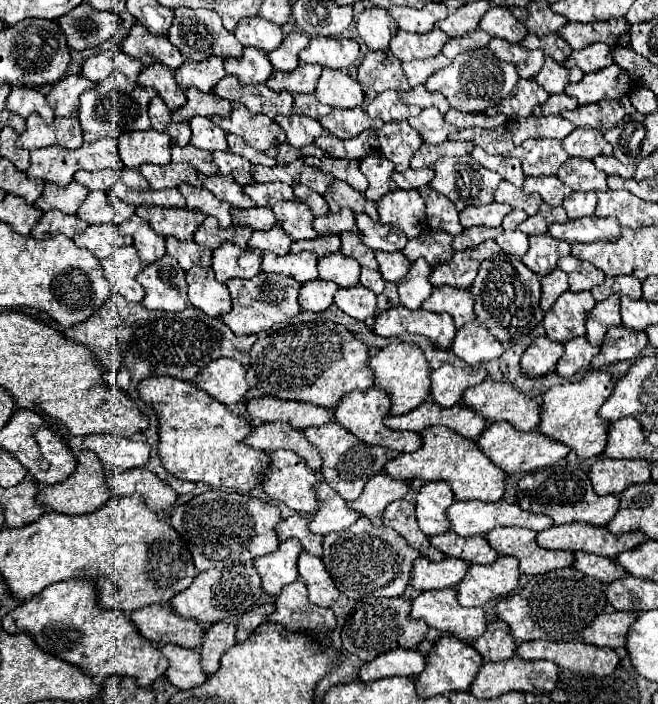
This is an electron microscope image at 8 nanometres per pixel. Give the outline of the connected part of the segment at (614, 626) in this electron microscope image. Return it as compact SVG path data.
M610 612L596 616L584 632L584 642L612 650L622 648L628 626L634 622L634 616L638 616L638 612Z

